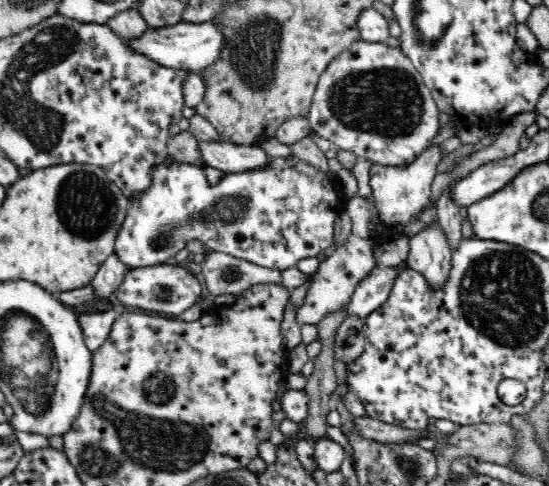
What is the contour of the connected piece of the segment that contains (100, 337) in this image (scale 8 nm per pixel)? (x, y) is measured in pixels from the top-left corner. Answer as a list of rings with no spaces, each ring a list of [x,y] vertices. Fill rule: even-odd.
[[[115,311],[82,312],[77,316],[78,325],[81,327],[86,347],[97,350],[106,341],[110,326],[117,318]]]

